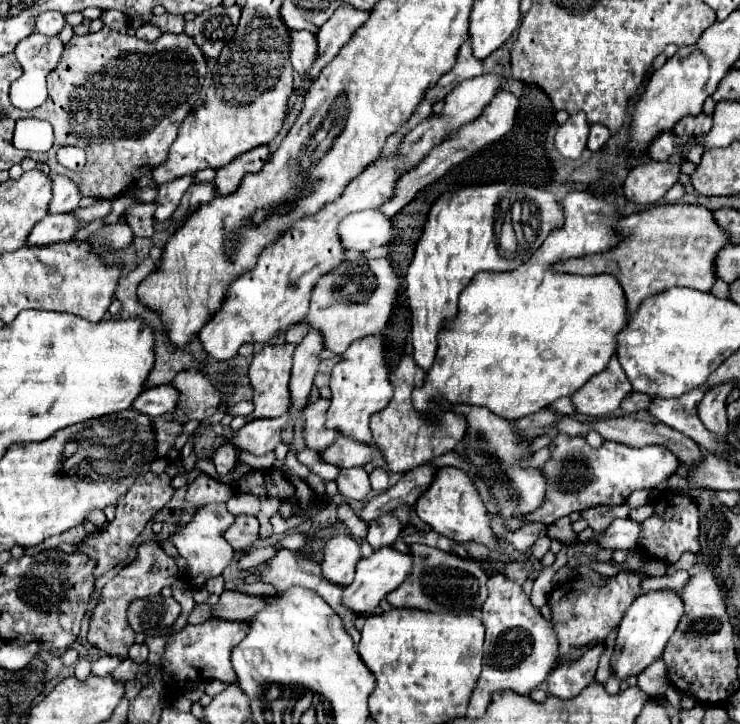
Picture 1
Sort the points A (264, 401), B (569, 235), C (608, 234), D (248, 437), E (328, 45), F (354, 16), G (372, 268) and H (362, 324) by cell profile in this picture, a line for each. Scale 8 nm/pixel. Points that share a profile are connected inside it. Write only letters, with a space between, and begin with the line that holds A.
A
B C
D
E F
G H

